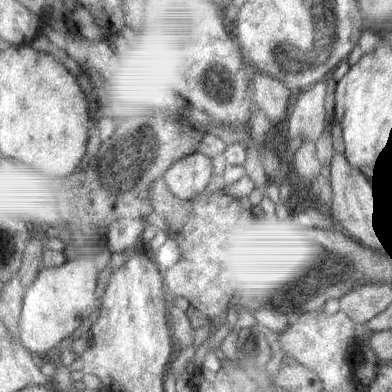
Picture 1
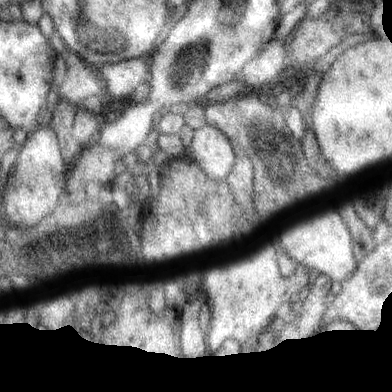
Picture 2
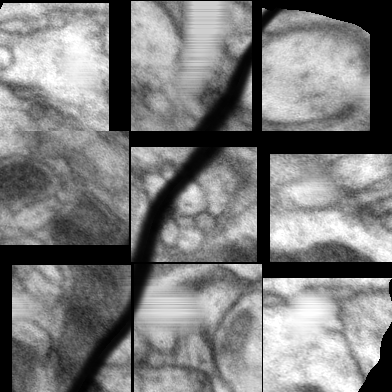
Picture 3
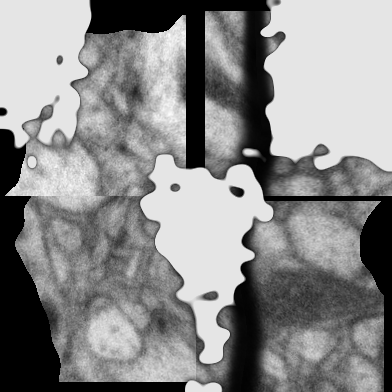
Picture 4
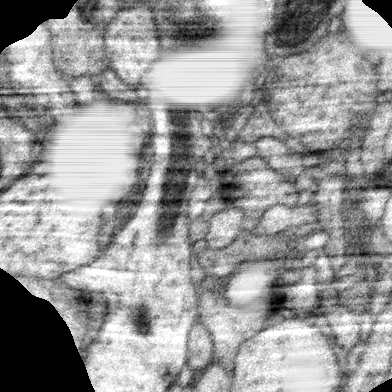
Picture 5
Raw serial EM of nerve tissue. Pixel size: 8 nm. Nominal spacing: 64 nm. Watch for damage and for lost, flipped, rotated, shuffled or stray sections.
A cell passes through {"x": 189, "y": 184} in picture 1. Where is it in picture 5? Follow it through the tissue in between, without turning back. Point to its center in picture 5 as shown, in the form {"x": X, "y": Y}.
{"x": 223, "y": 224}

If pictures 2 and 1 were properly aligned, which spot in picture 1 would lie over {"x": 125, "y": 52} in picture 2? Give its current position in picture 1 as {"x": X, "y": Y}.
{"x": 277, "y": 70}

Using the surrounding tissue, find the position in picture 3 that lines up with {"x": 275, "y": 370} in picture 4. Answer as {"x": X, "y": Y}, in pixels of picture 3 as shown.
{"x": 23, "y": 219}

